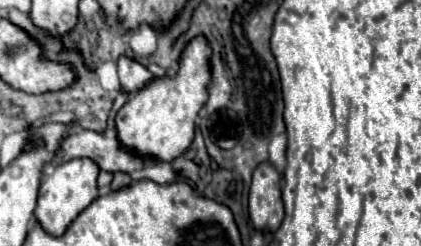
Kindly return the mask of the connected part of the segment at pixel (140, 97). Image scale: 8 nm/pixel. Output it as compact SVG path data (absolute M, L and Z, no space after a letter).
M197 37L189 43L183 53L179 71L175 77L153 79L141 91L133 93L129 101L121 107L115 119L117 139L123 149L129 149L137 157L155 159L159 163L171 163L177 159L193 141L195 119L203 103L207 101L209 75L209 45L205 39Z

